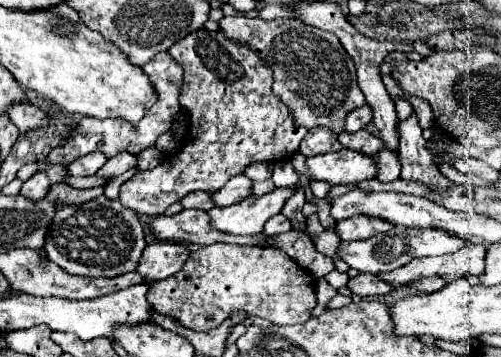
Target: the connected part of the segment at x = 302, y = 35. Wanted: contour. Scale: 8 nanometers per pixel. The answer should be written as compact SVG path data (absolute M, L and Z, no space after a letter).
M223 17L221 31L235 41L249 45L273 69L273 91L291 107L295 123L301 127L327 127L333 133L345 129L345 117L365 105L365 95L359 91L353 59L347 55L339 39L323 29L305 25L299 19L249 19Z

